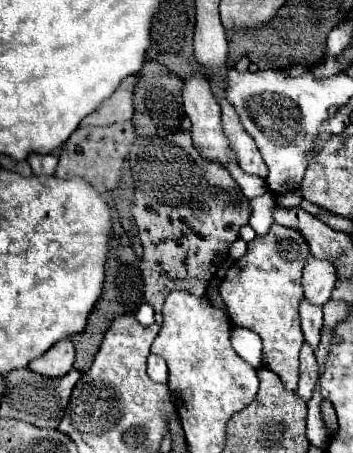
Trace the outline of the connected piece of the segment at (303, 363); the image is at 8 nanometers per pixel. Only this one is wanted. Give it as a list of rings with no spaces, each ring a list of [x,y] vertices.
[[[304,343],[302,351],[300,351],[300,383],[298,383],[296,393],[304,401],[308,401],[312,397],[316,381],[318,381],[318,363],[314,359],[312,347],[308,343]]]

